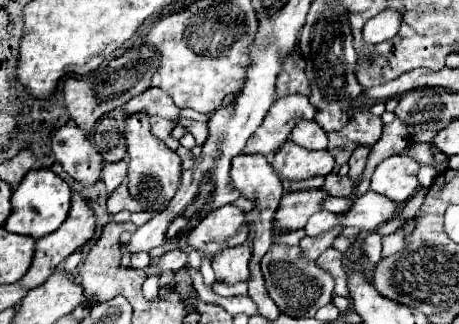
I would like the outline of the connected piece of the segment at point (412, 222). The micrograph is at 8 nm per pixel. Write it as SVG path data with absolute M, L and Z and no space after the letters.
M410 218L404 226L400 226L394 234L390 236L384 236L382 244L384 244L384 250L382 250L382 258L388 258L396 252L400 252L404 246L406 246L406 236L410 236L416 228L416 218Z

